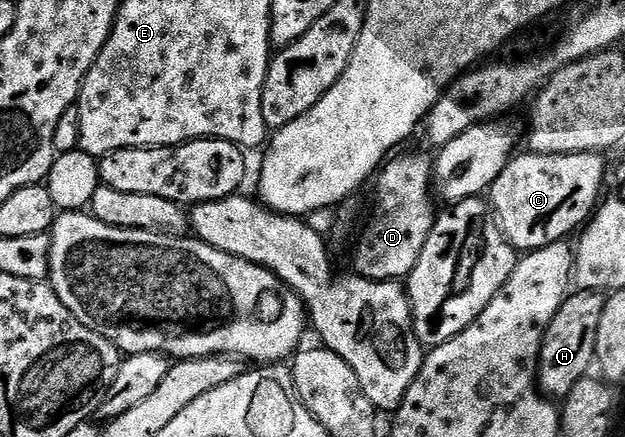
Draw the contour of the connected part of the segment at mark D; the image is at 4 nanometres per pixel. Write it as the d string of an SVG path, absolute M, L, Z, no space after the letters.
M397 154L389 158L381 166L375 176L376 188L372 191L372 212L368 215L368 224L356 243L356 252L352 255L351 270L361 275L363 279L376 279L379 283L389 281L404 281L418 265L418 257L422 257L422 249L426 245L426 237L430 237L430 229L436 224L437 208L428 204L428 191L430 195L430 184L434 179L434 163L431 158L424 155L406 156Z

